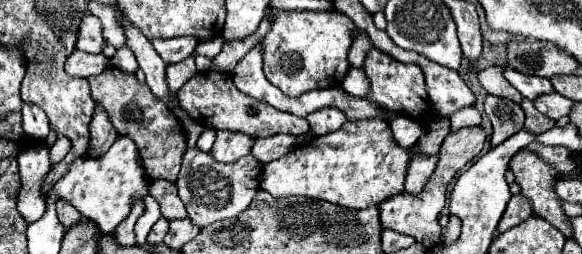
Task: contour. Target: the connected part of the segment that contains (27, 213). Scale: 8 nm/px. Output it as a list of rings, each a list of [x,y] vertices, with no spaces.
[[[33,146],[23,150],[17,156],[19,162],[19,176],[21,188],[17,194],[17,212],[25,222],[37,222],[45,214],[45,198],[43,198],[43,182],[45,176],[51,172],[49,162],[49,148],[47,146]]]

